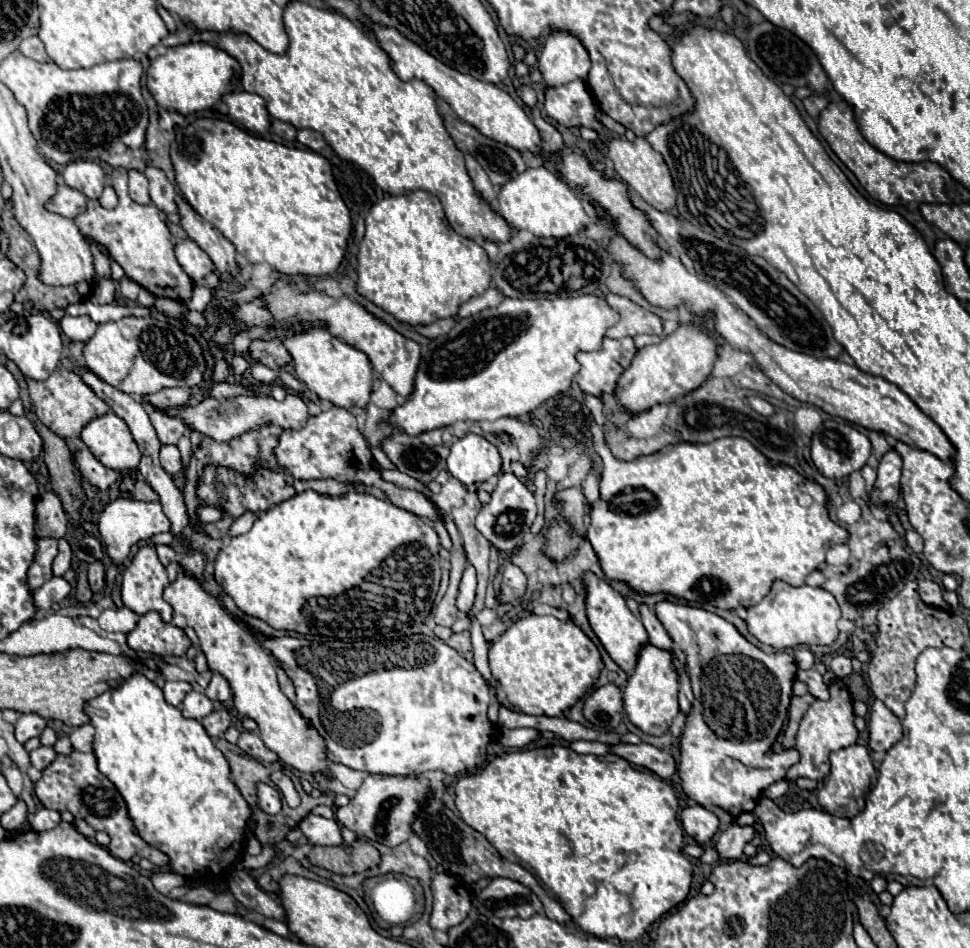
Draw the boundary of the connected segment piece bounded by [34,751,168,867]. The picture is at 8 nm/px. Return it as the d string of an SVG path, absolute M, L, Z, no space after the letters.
M72 751L70 755L58 755L44 771L42 771L42 779L36 783L34 787L36 797L40 799L40 803L46 809L54 809L54 811L70 811L76 819L84 819L90 827L94 827L96 831L106 831L112 839L110 843L110 853L116 855L118 859L130 861L134 855L146 857L150 859L154 865L162 867L168 863L168 857L150 847L134 829L132 821L128 819L126 813L126 803L120 797L120 793L116 791L116 787L112 785L112 781L102 775L98 771L96 765L96 755L84 753L84 751Z

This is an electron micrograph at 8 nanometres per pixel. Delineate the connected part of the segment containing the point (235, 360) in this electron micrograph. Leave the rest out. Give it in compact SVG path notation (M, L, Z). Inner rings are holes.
M242 353L232 355L232 359L230 359L230 367L232 367L232 371L234 371L236 375L242 375L242 373L248 369L248 357L242 355Z

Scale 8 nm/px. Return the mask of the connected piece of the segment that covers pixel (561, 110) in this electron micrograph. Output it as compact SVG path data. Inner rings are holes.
M586 79L560 87L546 87L542 107L550 119L564 127L590 127L598 133L604 129L604 125L596 119L598 105L588 91Z

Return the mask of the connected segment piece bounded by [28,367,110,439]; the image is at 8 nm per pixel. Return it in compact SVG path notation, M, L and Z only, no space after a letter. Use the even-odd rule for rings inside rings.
M58 367L46 381L28 381L30 399L36 407L36 417L50 427L56 435L64 439L74 439L80 435L80 431L96 417L102 417L110 411L110 407L92 393L88 385L82 383L82 379L64 367Z

